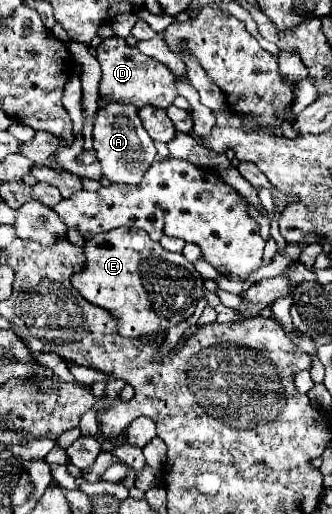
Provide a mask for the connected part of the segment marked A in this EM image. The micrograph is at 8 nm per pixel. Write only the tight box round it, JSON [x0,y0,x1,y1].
[94,100,156,184]

